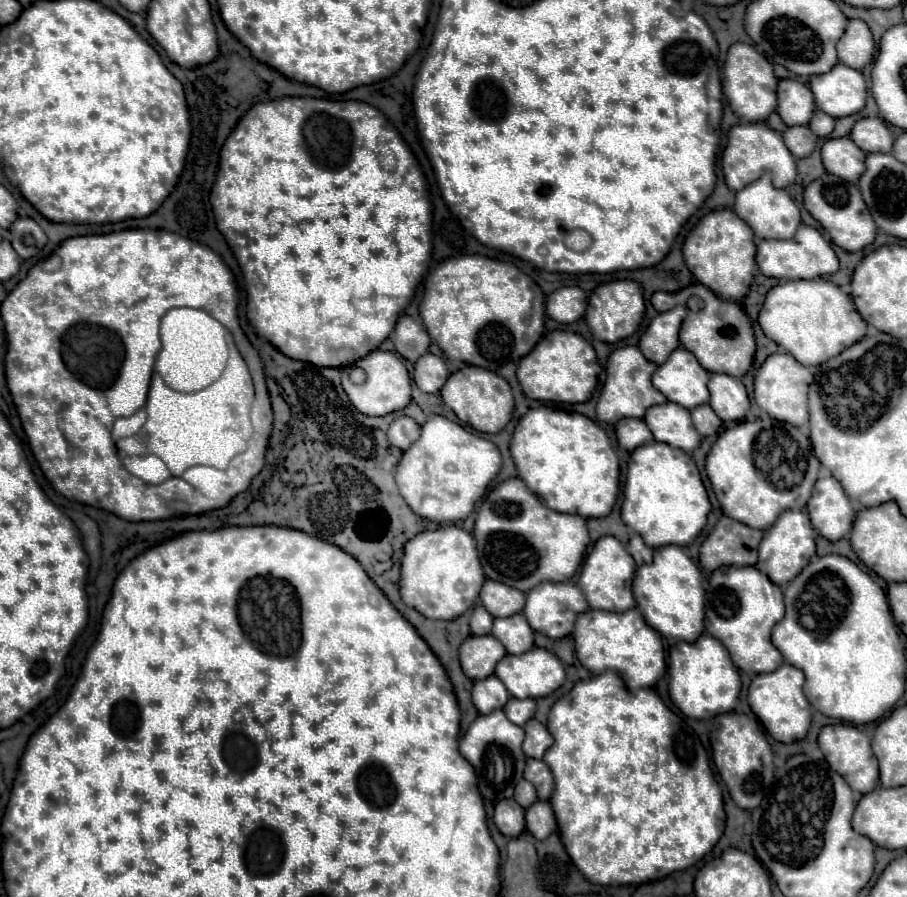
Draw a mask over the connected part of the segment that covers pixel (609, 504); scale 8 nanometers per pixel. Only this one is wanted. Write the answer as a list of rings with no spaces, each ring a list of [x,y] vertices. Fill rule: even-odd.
[[[552,407],[530,409],[514,429],[510,453],[518,475],[546,507],[582,517],[610,515],[618,497],[620,465],[604,429],[592,419]]]

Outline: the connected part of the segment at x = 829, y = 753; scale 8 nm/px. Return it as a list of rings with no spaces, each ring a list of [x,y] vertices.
[[[850,723],[826,725],[818,735],[818,745],[820,745],[828,765],[848,781],[852,791],[864,795],[878,787],[878,759],[874,757],[872,749],[870,749],[870,737],[864,731],[860,731],[858,727],[854,727]]]

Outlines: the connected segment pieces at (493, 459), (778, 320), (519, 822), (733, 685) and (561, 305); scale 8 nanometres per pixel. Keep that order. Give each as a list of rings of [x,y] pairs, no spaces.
[[[430,415],[428,421],[422,425],[420,439],[402,453],[402,459],[396,467],[396,485],[400,489],[400,495],[416,515],[434,523],[460,523],[474,511],[476,501],[484,497],[490,481],[498,475],[500,465],[502,457],[492,441],[466,431],[462,425],[442,415]]]
[[[822,277],[810,279],[810,281],[784,281],[784,283],[772,287],[760,309],[758,323],[760,323],[762,331],[766,333],[766,337],[770,337],[778,345],[782,345],[792,357],[796,357],[796,361],[800,361],[806,367],[826,363],[828,359],[840,355],[844,349],[858,343],[866,335],[866,321],[858,315],[852,299],[846,293],[842,293],[838,285],[834,285]]]
[[[504,799],[494,807],[494,823],[506,837],[518,837],[524,831],[524,809],[514,799]]]
[[[704,633],[698,637],[696,643],[678,641],[670,649],[668,671],[670,671],[670,699],[686,717],[712,719],[736,707],[740,695],[740,675],[722,641],[714,639],[712,635]]]
[[[560,287],[546,297],[546,313],[558,323],[578,321],[588,305],[588,297],[580,287]]]

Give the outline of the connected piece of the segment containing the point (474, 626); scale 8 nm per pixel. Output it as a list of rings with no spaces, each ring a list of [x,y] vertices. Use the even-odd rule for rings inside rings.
[[[476,605],[472,611],[472,617],[470,617],[472,635],[488,635],[492,629],[492,621],[494,621],[494,617],[482,605]]]

